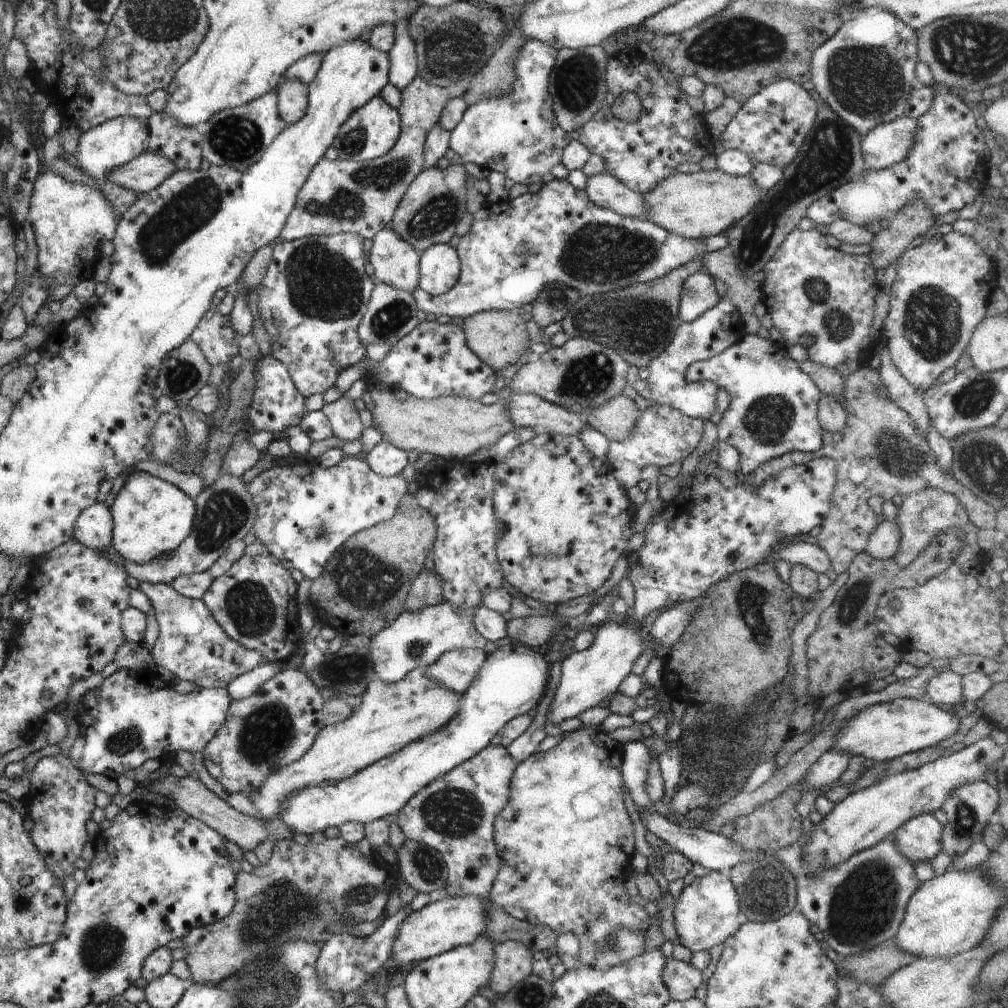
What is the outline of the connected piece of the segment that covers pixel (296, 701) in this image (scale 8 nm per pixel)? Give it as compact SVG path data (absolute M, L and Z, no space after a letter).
M300 668L278 671L248 698L231 702L226 722L201 752L208 774L218 780L230 794L240 792L244 796L250 795L276 770L291 765L310 750L316 735L326 725L323 721L323 701L317 686Z

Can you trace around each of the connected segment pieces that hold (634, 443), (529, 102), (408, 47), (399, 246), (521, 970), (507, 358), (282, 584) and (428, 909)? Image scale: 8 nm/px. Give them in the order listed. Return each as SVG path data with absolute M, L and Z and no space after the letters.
M654 403L639 414L633 433L625 441L609 441L606 459L611 463L634 462L643 469L648 465L670 466L683 462L702 438L705 421L686 416L675 408Z
M528 39L517 53L514 64L516 77L513 78L513 88L504 97L480 101L470 105L462 115L460 122L450 131L449 145L462 159L463 164L474 162L480 168L502 172L506 179L516 184L546 184L551 180L566 179L568 170L561 161L564 147L572 140L557 123L549 95L549 74L556 64L558 49L544 44L541 40Z
M409 18L400 19L395 24L395 41L388 54L389 82L401 91L416 78L418 72L417 52L409 29Z
M391 226L379 230L368 249L374 276L380 282L410 292L419 286L419 254Z
M516 941L498 942L494 947L495 965L488 986L499 995L533 974L533 952Z
M482 311L466 317L463 321L466 344L495 372L514 364L532 343L524 319L512 311Z
M256 540L246 545L242 558L212 581L201 598L224 632L244 648L262 653L266 662L285 661L302 650L297 583L280 560Z
M474 895L448 896L431 902L417 911L411 911L398 925L391 958L396 964L408 964L431 959L459 946L473 943L485 932L486 910L490 902L484 902Z

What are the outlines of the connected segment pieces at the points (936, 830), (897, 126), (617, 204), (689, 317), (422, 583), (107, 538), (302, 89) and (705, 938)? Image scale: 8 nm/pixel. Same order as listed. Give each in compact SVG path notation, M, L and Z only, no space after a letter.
M934 813L921 814L897 828L892 838L896 848L912 864L928 862L943 850L942 827Z
M898 117L875 126L861 139L861 151L872 171L887 169L906 160L915 143L917 119Z
M606 171L587 177L585 193L595 205L613 210L623 217L647 216L647 202L644 202L643 196Z
M706 270L696 271L683 282L679 317L684 323L692 322L716 306L720 299L714 287L714 278Z
M422 571L411 584L406 595L405 610L417 611L445 601L442 594L442 579L433 571Z
M104 503L91 504L80 514L72 538L89 549L106 552L111 546L112 531L111 510Z
M292 79L276 88L279 113L287 125L297 123L305 115L308 89L306 83Z
M709 871L705 876L698 877L684 887L673 909L675 928L682 946L695 953L722 944L742 926L739 912L736 889L723 871Z

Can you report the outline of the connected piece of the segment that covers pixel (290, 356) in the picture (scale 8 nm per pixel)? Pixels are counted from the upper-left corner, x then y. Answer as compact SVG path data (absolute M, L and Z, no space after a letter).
M354 233L312 235L291 241L276 242L273 258L258 292L258 312L271 338L272 356L288 369L296 390L306 398L324 394L335 386L338 375L366 357L366 349L357 335L374 288L366 274L366 240Z

